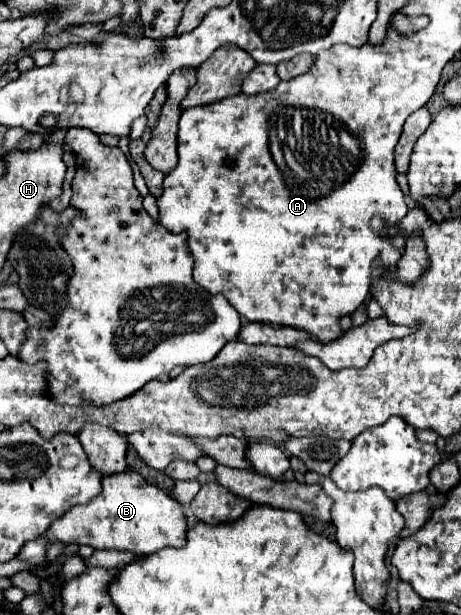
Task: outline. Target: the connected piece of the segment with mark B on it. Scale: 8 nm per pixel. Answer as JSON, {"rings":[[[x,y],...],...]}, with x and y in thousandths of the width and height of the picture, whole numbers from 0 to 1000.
{"rings":[[[267,767],[219,777],[223,800],[197,813],[193,820],[158,823],[137,842],[124,842],[111,852],[111,862],[93,868],[93,875],[76,875],[76,881],[59,881],[50,894],[37,901],[41,911],[63,914],[72,924],[98,920],[102,894],[111,885],[167,885],[197,888],[202,894],[258,894],[289,901],[328,901],[362,888],[393,891],[401,885],[406,849],[393,829],[393,820],[362,807],[341,790],[328,790],[297,767]]]}

